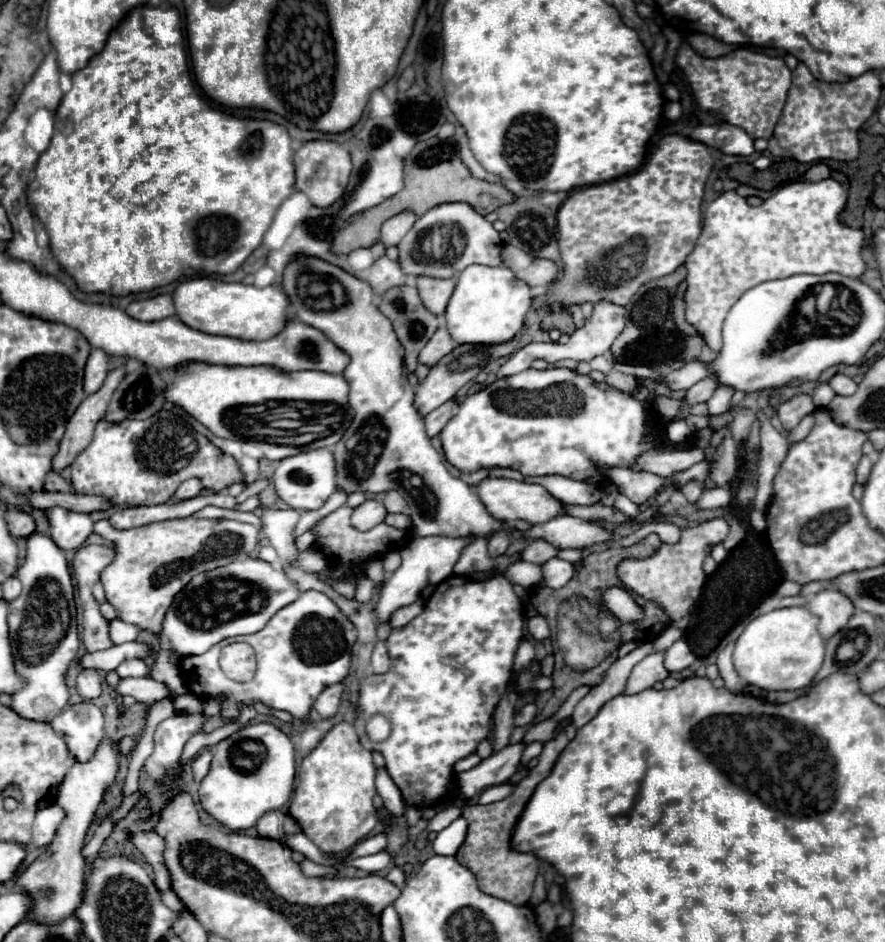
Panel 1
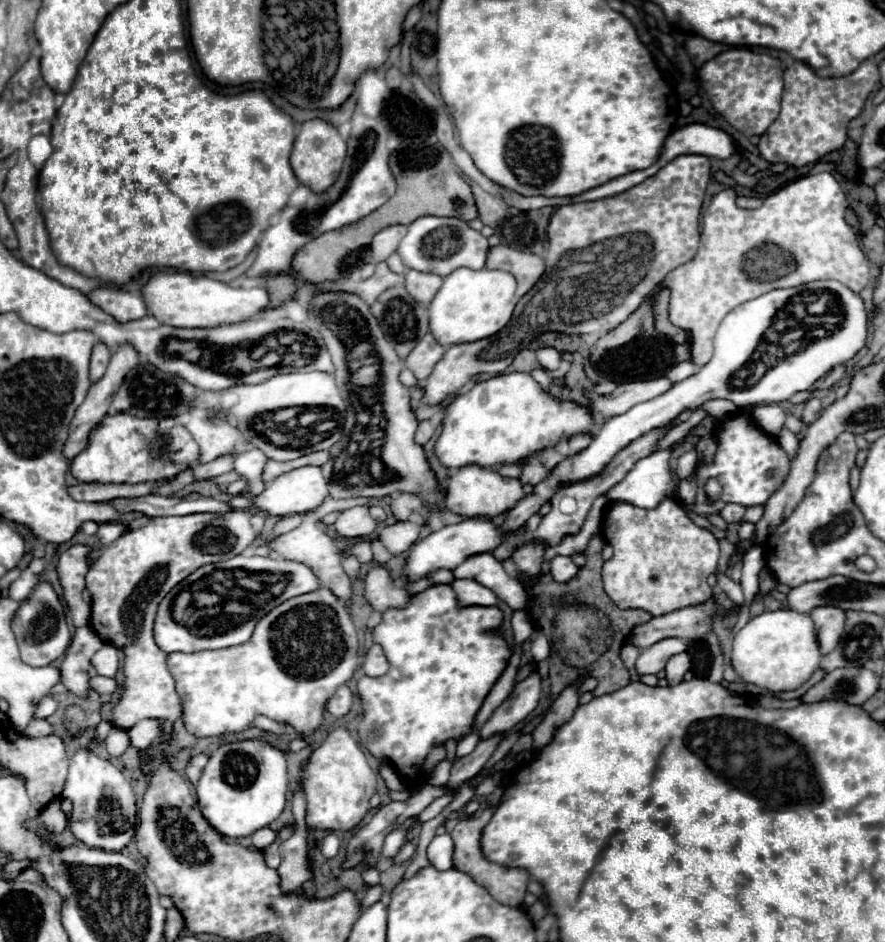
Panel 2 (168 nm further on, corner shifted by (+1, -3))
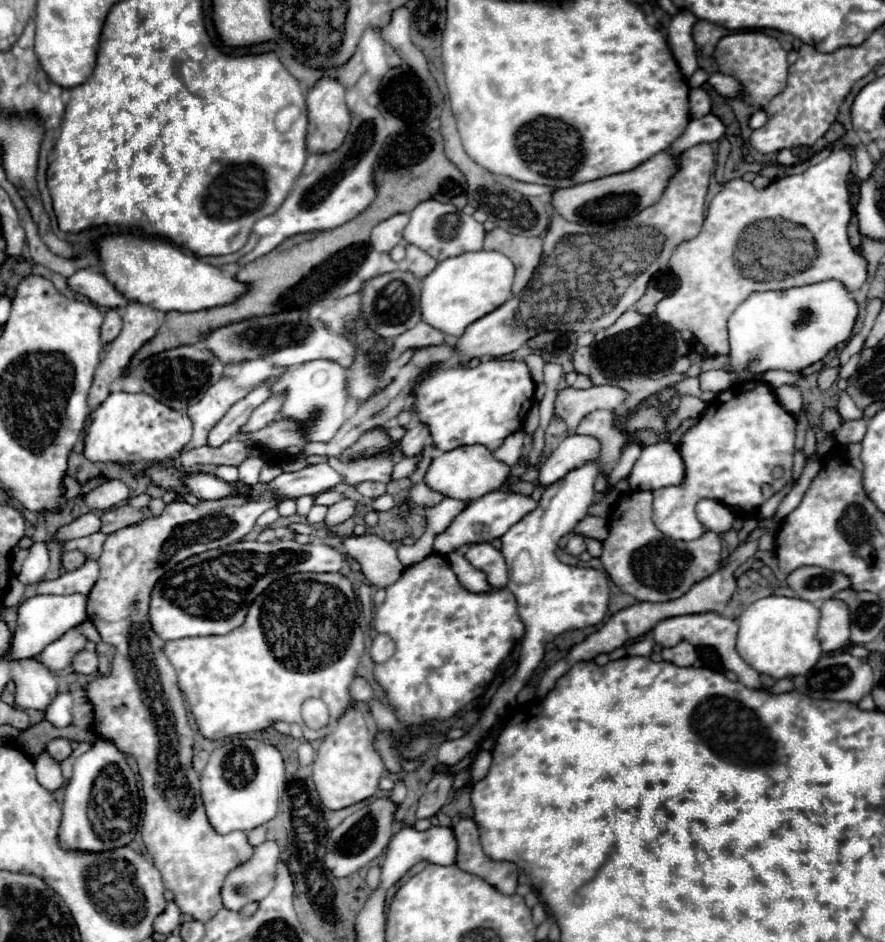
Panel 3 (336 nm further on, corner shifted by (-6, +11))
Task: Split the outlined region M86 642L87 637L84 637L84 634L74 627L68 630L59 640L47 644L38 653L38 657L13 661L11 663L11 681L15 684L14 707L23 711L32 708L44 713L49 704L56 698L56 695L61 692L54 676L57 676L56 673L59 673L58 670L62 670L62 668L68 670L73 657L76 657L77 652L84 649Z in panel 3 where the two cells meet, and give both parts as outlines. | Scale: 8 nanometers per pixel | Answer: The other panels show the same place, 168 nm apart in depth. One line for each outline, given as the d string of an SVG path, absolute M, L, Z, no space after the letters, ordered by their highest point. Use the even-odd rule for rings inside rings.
M74 627L59 640L47 644L36 658L50 671L59 673L58 670L62 670L62 668L68 670L73 657L76 657L77 652L84 649L86 642L87 637L84 637L84 634Z
M37 658L11 663L11 681L15 684L14 707L45 712L49 704L61 692L56 684L56 672L50 671Z

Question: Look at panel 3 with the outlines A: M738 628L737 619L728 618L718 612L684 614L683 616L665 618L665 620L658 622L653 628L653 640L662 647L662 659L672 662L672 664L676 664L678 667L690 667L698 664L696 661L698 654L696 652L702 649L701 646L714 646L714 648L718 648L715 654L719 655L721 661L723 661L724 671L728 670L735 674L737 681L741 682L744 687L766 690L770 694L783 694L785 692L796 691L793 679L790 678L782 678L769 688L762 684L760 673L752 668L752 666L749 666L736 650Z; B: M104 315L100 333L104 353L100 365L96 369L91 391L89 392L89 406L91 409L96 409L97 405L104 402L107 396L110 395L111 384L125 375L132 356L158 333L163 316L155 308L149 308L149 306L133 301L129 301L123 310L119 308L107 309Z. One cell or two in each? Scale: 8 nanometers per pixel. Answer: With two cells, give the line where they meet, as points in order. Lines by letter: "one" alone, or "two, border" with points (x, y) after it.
A: two, border (662, 647), (669, 647), (686, 640), (698, 649)
B: two, border (122, 310), (122, 327), (104, 348)

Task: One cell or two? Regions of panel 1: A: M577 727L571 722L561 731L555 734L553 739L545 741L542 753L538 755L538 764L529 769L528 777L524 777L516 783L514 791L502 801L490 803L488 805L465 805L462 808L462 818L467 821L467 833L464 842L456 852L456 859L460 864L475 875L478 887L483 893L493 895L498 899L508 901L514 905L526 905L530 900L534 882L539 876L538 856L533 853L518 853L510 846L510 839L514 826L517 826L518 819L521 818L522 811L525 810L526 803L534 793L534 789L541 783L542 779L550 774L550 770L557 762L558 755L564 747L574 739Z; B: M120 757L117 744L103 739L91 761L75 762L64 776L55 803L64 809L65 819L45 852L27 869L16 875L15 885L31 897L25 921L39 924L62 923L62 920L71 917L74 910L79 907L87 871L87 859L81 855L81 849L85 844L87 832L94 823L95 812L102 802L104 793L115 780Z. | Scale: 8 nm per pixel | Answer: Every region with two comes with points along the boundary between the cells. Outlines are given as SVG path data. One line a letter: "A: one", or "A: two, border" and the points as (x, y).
A: one
B: one

